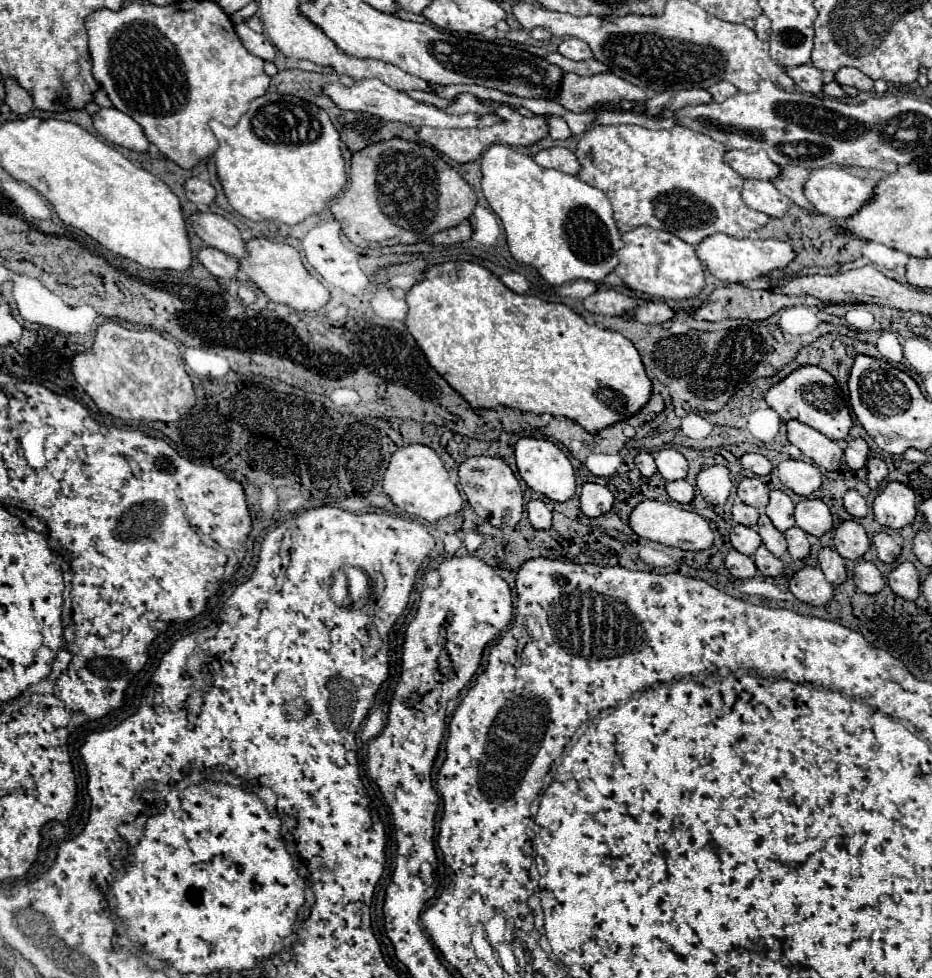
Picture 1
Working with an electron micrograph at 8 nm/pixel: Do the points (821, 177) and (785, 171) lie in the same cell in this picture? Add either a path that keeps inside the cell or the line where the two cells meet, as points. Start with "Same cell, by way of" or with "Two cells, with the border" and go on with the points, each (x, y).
Two cells, with the border (809, 171), (809, 178), (804, 184), (803, 191), (804, 196), (810, 201), (815, 212)

